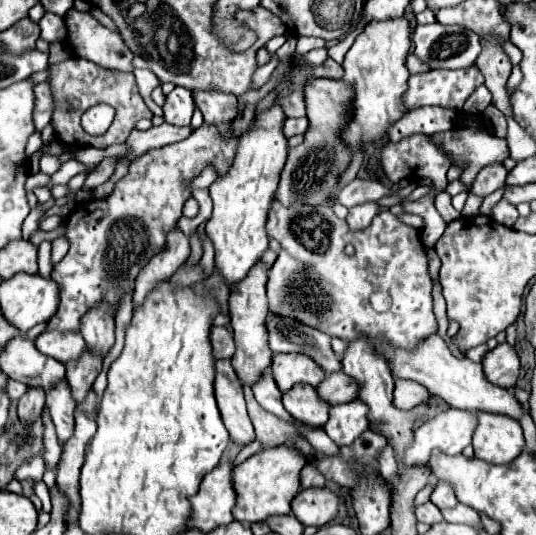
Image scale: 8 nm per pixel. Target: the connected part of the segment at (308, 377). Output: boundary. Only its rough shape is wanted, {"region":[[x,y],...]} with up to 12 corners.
{"region":[[274,354],[282,392],[298,382],[316,388],[322,368],[304,354]]}

